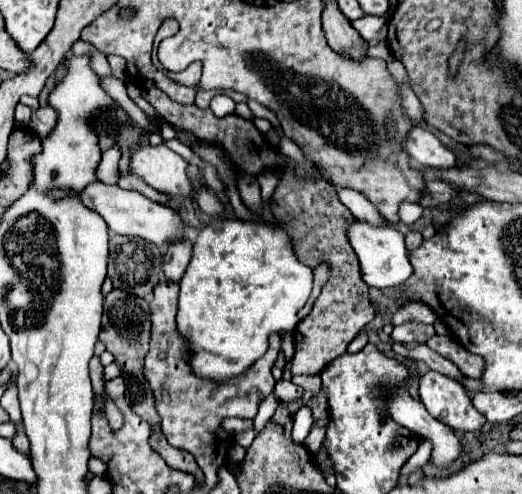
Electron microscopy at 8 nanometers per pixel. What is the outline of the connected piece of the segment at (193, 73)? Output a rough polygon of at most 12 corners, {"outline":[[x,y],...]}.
{"outline":[[193,62],[185,72],[165,72],[175,82],[197,86],[199,62]]}

